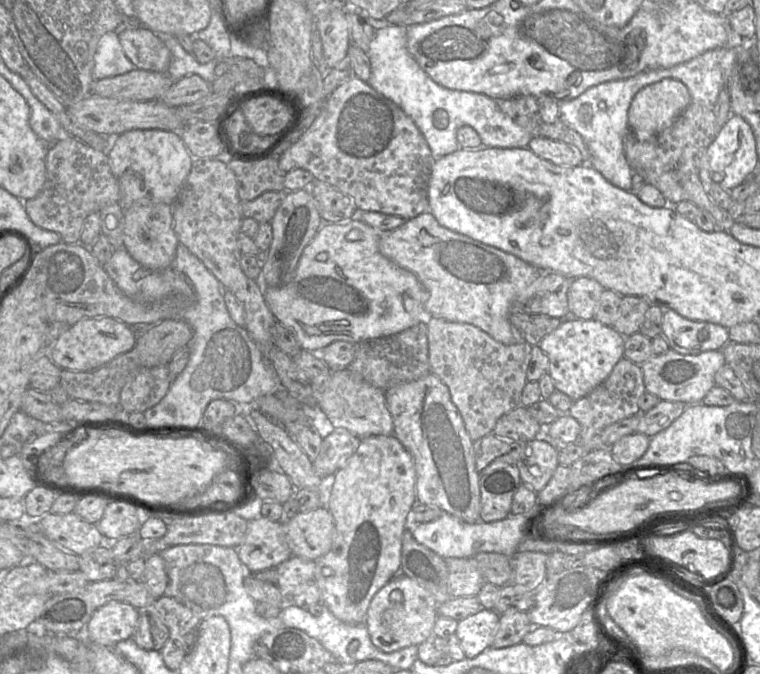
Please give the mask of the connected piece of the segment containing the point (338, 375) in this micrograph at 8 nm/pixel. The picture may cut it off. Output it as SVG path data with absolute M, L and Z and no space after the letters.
M348 369L332 371L324 384L311 387L317 407L325 413L335 428L346 429L360 439L393 435L393 419L386 404L384 390L365 382Z

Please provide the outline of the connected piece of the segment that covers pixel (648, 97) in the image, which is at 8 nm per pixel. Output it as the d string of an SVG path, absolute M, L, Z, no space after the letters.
M665 78L641 89L633 98L628 110L628 126L637 140L648 141L669 128L691 102L687 87L680 81Z

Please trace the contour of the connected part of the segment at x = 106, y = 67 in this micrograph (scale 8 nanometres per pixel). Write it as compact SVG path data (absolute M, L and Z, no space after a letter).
M117 31L109 32L99 40L92 70L94 81L122 75L135 69L138 68L125 55Z

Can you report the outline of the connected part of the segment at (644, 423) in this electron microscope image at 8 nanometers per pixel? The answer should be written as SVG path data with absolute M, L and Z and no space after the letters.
M661 400L652 409L641 414L636 432L649 437L668 428L686 409L683 402Z

